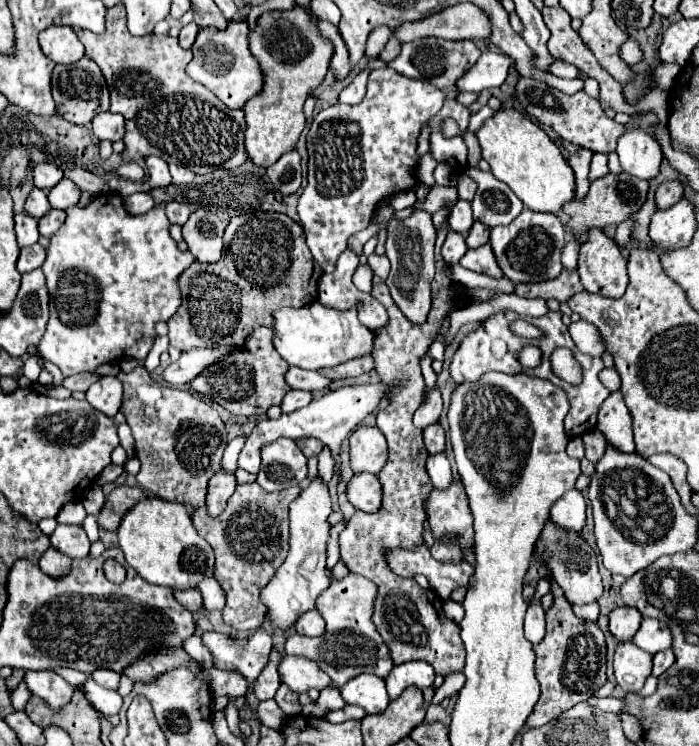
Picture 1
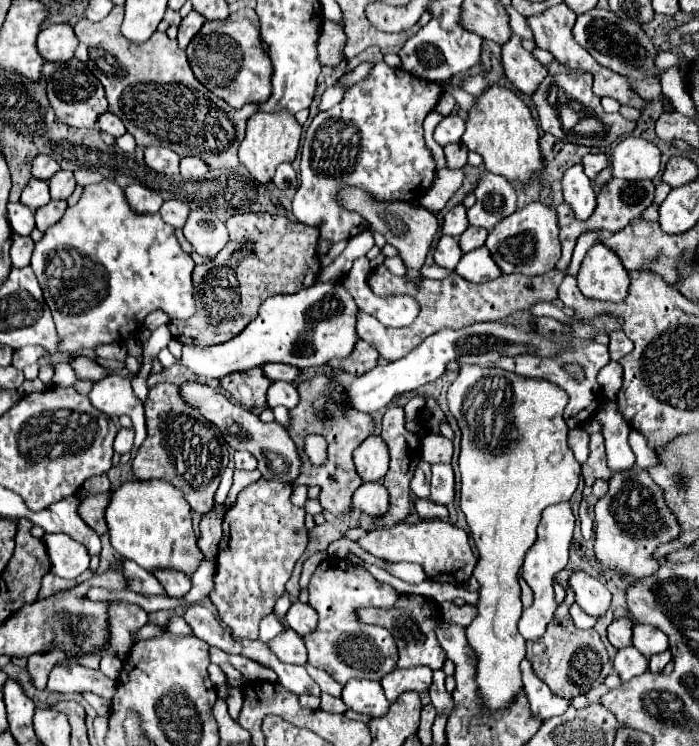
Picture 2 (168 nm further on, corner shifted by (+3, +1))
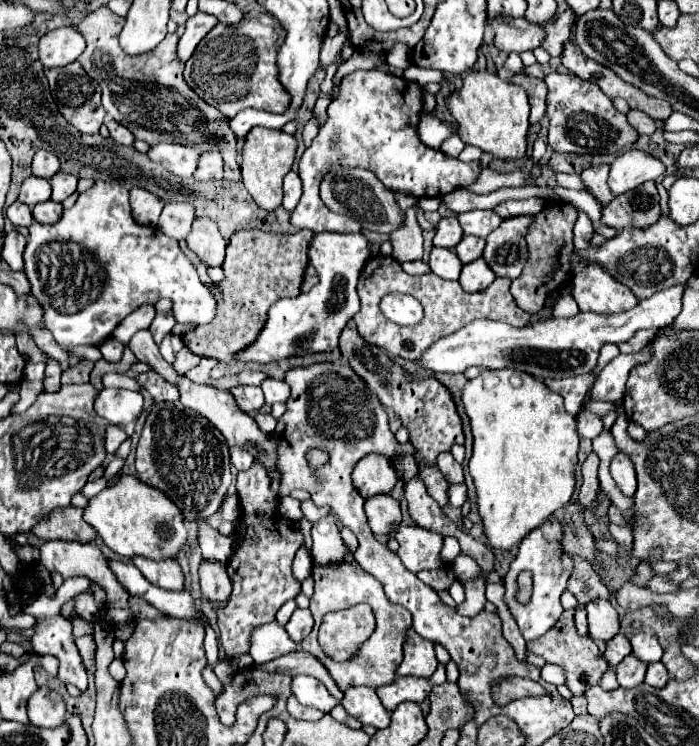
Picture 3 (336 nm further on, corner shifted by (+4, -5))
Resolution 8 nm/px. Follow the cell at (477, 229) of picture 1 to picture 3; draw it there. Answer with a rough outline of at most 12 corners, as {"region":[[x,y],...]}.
{"region":[[465,235],[455,247],[461,263],[483,255],[485,239]]}

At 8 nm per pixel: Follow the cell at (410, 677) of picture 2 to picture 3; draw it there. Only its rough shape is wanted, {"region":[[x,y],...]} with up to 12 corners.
{"region":[[395,677],[377,689],[393,711],[403,701],[421,703],[431,683],[421,677]]}

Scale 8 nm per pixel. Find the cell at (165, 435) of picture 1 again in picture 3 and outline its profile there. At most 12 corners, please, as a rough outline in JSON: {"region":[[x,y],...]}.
{"region":[[179,401],[155,403],[137,477],[187,521],[219,509],[227,443]]}

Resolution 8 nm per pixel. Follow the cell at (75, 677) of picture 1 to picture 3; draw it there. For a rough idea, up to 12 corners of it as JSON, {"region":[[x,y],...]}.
{"region":[[84,619],[72,621],[73,637],[92,633],[93,624]]}

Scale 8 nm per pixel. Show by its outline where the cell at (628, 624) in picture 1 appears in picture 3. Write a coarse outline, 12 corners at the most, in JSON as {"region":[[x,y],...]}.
{"region":[[617,633],[607,641],[603,657],[609,665],[621,663],[631,655],[629,639]]}

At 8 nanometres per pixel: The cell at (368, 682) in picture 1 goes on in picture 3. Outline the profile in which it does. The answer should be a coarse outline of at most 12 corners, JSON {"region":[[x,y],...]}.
{"region":[[347,689],[341,705],[363,725],[383,729],[389,711],[375,689]]}

